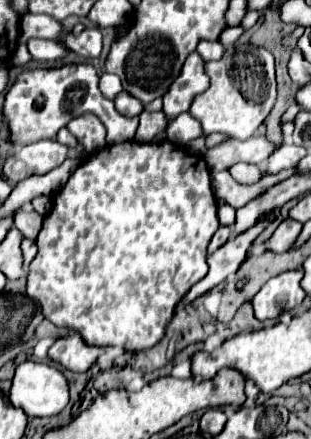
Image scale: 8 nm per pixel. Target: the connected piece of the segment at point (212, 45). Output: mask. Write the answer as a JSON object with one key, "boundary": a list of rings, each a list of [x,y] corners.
{"boundary":[[[202,41],[198,45],[198,53],[202,55],[204,61],[212,61],[212,59],[220,59],[224,53],[224,47],[220,45],[220,41]]]}

